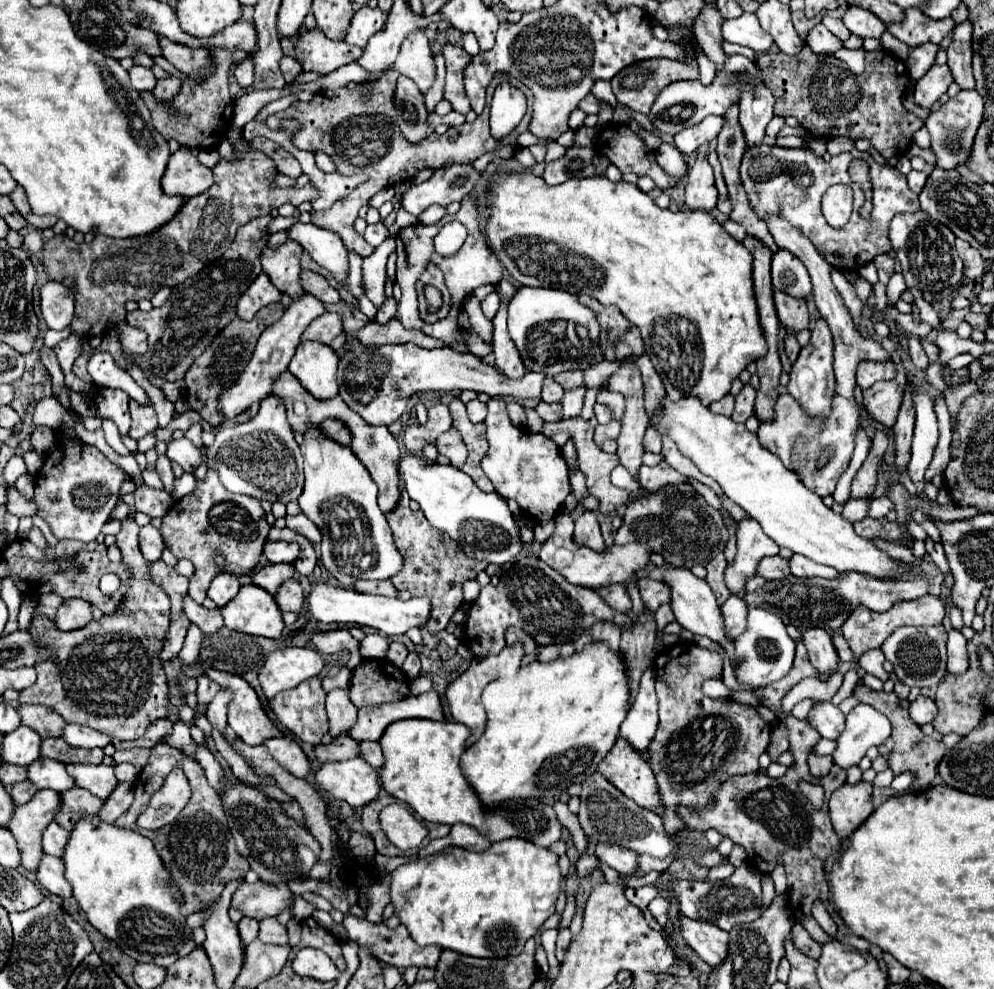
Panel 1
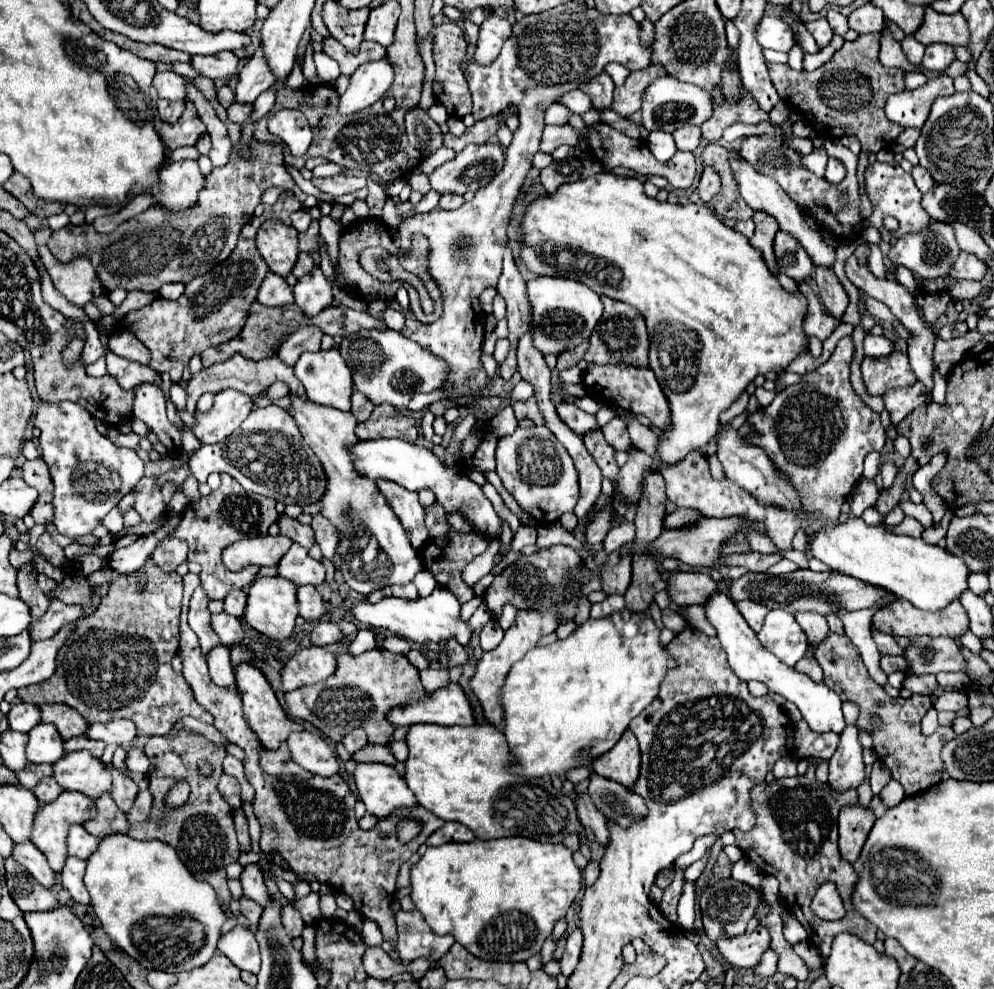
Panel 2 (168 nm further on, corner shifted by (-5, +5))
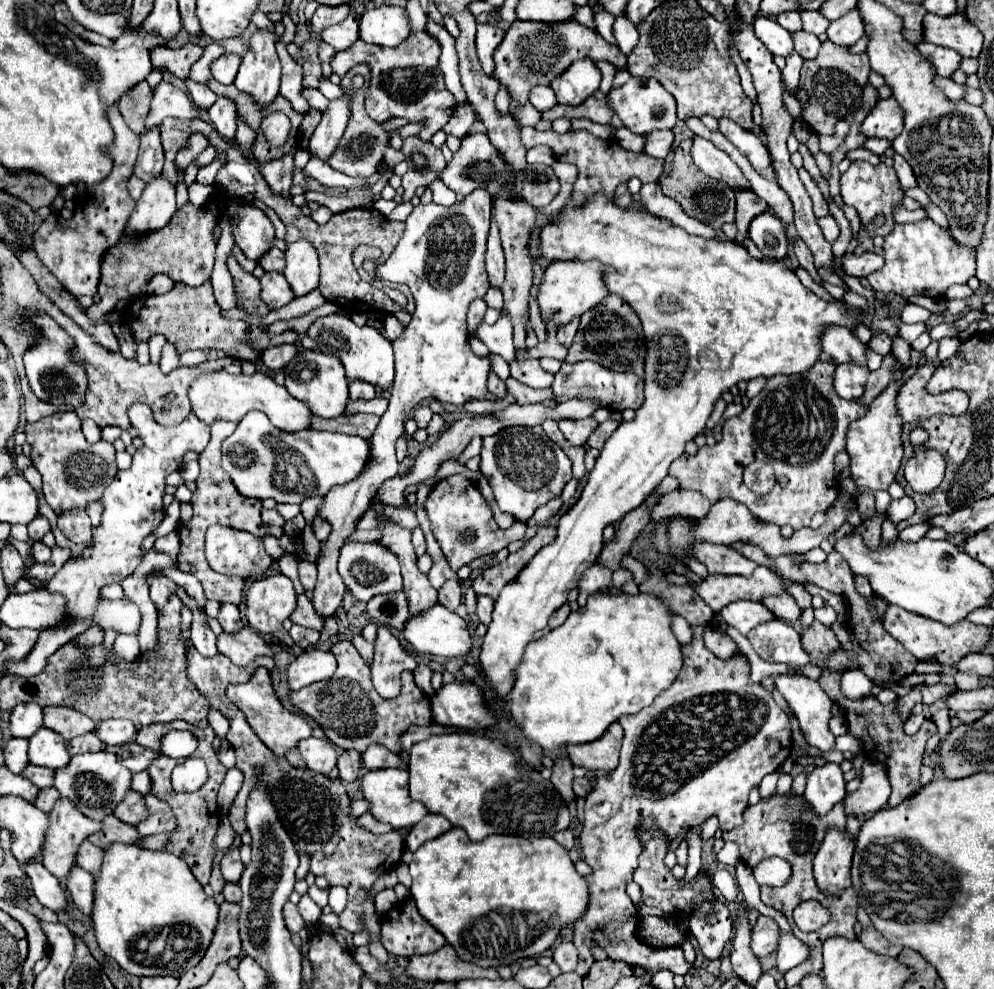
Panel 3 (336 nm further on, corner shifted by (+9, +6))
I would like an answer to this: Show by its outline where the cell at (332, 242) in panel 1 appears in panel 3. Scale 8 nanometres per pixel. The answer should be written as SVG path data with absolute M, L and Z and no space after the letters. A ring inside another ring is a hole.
M392 314L384 320L384 336L386 336L388 340L396 340L396 336L400 336L402 328L404 328L404 326L402 326Z

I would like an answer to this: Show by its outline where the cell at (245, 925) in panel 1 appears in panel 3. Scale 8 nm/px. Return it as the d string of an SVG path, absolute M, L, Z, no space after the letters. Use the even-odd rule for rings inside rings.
M226 884L226 886L224 886L224 898L226 898L226 902L240 904L240 900L242 900L240 886L238 886L238 884Z

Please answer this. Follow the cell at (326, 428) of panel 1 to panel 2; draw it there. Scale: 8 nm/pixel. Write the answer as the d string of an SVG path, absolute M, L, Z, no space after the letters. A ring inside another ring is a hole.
M354 391L354 395L352 395L352 409L350 409L350 411L352 411L352 413L356 415L356 419L362 423L362 421L366 421L366 419L372 415L374 403L368 401L368 397L364 397L362 393Z

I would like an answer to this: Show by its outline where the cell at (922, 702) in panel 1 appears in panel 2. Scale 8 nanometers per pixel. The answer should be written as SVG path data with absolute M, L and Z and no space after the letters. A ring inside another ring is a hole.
M946 689L942 691L936 701L934 701L934 709L936 711L960 711L968 705L968 695L964 691L956 691L956 689Z

